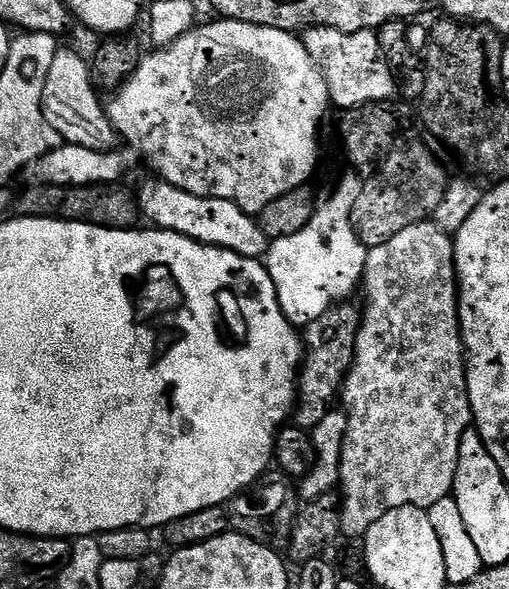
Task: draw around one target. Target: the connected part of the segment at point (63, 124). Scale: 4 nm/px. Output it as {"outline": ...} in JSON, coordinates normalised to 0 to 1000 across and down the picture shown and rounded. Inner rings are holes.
{"outline":[[[112,81],[84,149],[86,199],[132,244],[212,256],[230,244],[226,239],[232,239],[232,229],[210,199],[200,171],[196,178],[185,148],[189,144],[175,105],[141,83]]]}

